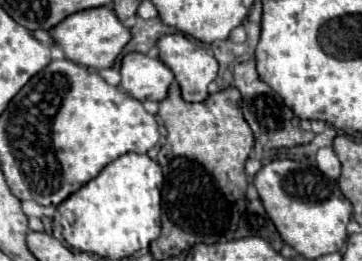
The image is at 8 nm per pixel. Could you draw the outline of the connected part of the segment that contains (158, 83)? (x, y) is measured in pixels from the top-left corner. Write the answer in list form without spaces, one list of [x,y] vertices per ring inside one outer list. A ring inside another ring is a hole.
[[[145,53],[125,55],[121,77],[121,87],[137,101],[163,101],[175,81],[173,71],[161,59],[151,59]]]

